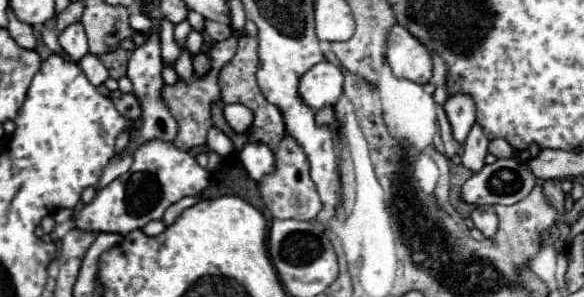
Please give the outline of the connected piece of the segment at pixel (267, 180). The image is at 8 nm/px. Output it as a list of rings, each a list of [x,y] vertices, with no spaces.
[[[283,135],[283,143],[279,143],[279,151],[275,151],[275,169],[257,183],[257,189],[261,193],[263,203],[271,211],[275,219],[299,219],[299,221],[313,221],[319,211],[323,209],[323,203],[319,199],[317,187],[309,175],[309,163],[303,155],[303,149],[295,139],[289,135]]]

